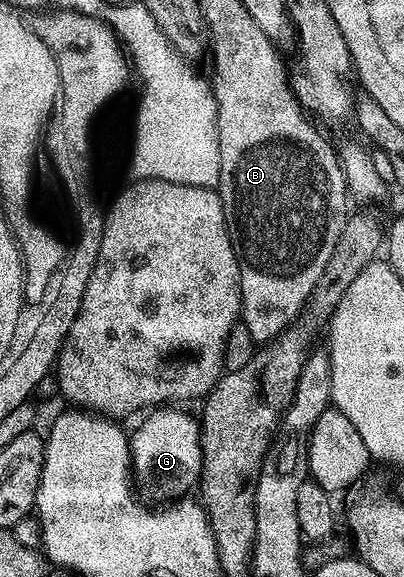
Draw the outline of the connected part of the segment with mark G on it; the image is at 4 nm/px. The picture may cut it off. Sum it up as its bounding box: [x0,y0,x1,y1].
[130,407,202,503]

